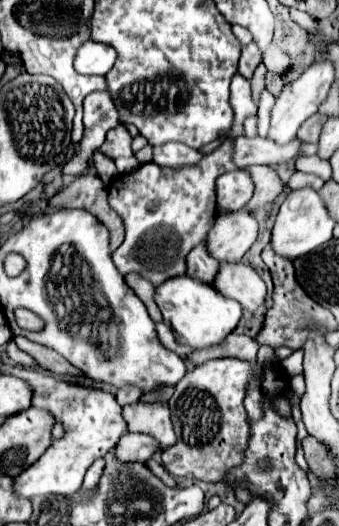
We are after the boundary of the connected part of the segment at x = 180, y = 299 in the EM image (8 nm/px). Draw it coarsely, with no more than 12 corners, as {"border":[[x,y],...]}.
{"border":[[188,275],[164,281],[156,305],[176,341],[220,343],[240,303]]}

